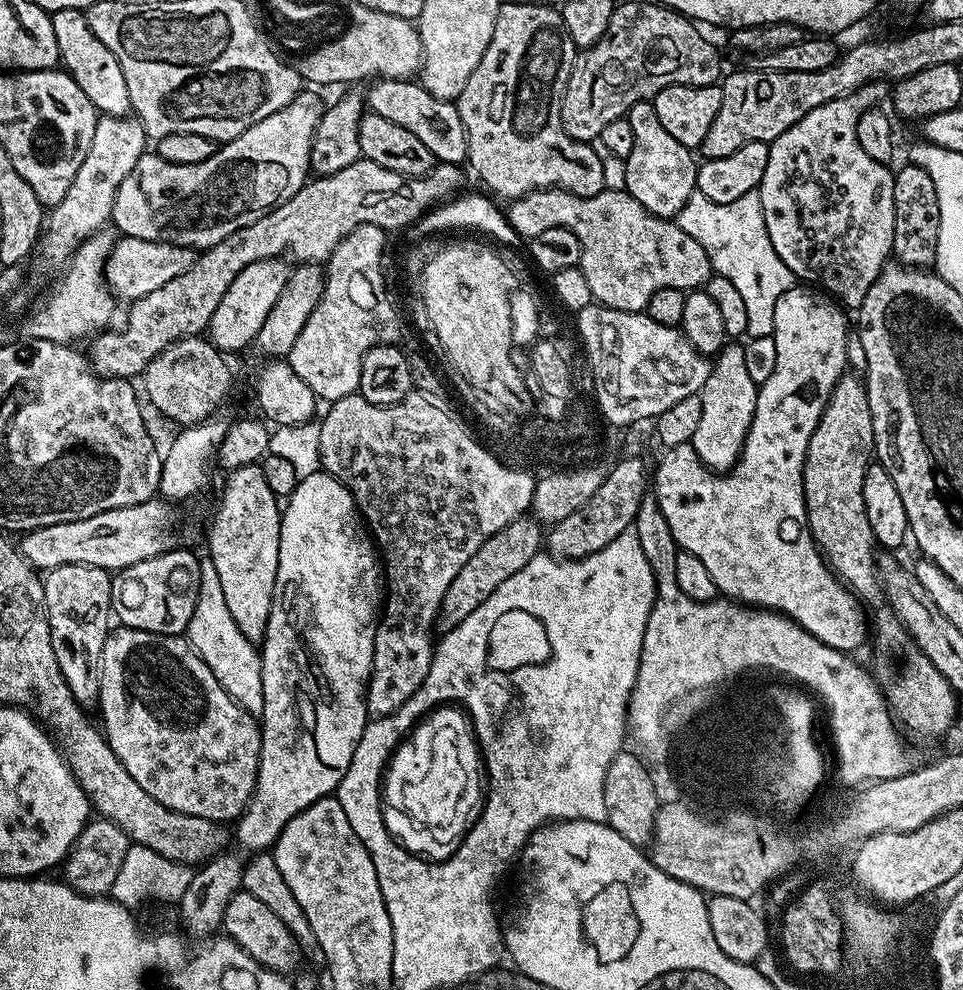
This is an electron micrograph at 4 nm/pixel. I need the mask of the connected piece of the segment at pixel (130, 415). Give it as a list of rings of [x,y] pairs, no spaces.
[[[36,340],[34,376],[40,380],[40,396],[34,404],[24,408],[12,428],[10,448],[14,460],[22,466],[54,458],[70,444],[86,442],[92,448],[106,452],[120,460],[126,488],[118,488],[120,496],[130,498],[132,506],[153,499],[160,490],[161,453],[144,425],[140,413],[140,400],[132,389],[131,379],[119,380],[117,376],[98,376],[88,357],[76,346]]]

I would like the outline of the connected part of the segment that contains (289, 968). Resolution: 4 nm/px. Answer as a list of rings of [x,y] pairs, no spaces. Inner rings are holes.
[[[238,890],[230,898],[230,902],[226,902],[222,932],[235,944],[242,946],[242,950],[246,950],[250,958],[254,958],[271,972],[292,974],[301,967],[302,945],[296,941],[286,922],[282,922],[282,918],[278,918],[274,910],[270,910],[263,902],[258,902],[258,898],[254,898],[254,894],[247,890]]]

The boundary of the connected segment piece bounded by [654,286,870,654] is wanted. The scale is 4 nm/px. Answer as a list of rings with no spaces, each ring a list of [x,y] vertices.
[[[794,286],[790,290],[786,290],[786,294],[782,294],[782,298],[778,298],[778,306],[774,306],[774,330],[771,336],[774,338],[778,350],[774,374],[770,374],[770,378],[766,378],[766,382],[759,385],[756,393],[756,405],[754,406],[754,418],[750,422],[750,430],[744,439],[744,449],[740,451],[740,458],[736,461],[736,465],[731,472],[717,474],[700,461],[698,454],[692,451],[689,445],[674,446],[663,453],[665,456],[661,458],[660,465],[656,468],[656,476],[654,472],[654,492],[656,488],[654,499],[657,506],[662,510],[666,529],[668,528],[669,534],[676,539],[677,545],[675,547],[694,554],[694,558],[698,558],[702,562],[702,566],[706,566],[706,570],[710,570],[710,578],[714,578],[717,593],[745,606],[755,606],[761,610],[775,610],[790,617],[795,624],[801,624],[810,634],[814,634],[814,638],[818,638],[826,646],[852,654],[855,653],[855,648],[863,640],[865,643],[870,632],[866,620],[864,624],[863,610],[865,611],[865,609],[858,597],[852,593],[851,588],[841,583],[836,573],[828,567],[821,549],[817,548],[816,539],[813,538],[808,525],[808,507],[804,501],[804,459],[806,458],[808,443],[822,418],[824,407],[828,404],[834,386],[840,381],[840,377],[845,375],[848,368],[846,336],[850,329],[850,323],[844,315],[846,315],[845,309],[835,299],[829,298],[823,291],[817,290],[815,287]]]

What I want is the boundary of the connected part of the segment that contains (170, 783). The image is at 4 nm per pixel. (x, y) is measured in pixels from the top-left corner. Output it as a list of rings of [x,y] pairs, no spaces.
[[[113,627],[106,638],[100,659],[98,708],[104,711],[102,728],[106,733],[108,745],[112,747],[114,754],[118,754],[118,758],[122,762],[122,766],[126,766],[130,778],[134,778],[134,782],[138,782],[138,786],[142,786],[142,790],[146,790],[146,794],[150,794],[150,798],[158,798],[158,802],[162,802],[162,806],[182,814],[194,814],[198,818],[206,818],[213,822],[225,822],[224,820],[232,822],[243,814],[249,802],[252,801],[252,791],[256,788],[256,775],[260,761],[260,726],[257,717],[250,715],[237,700],[232,699],[230,693],[220,685],[218,678],[214,678],[210,666],[206,666],[204,659],[192,649],[192,645],[183,635],[163,636],[137,628]]]

